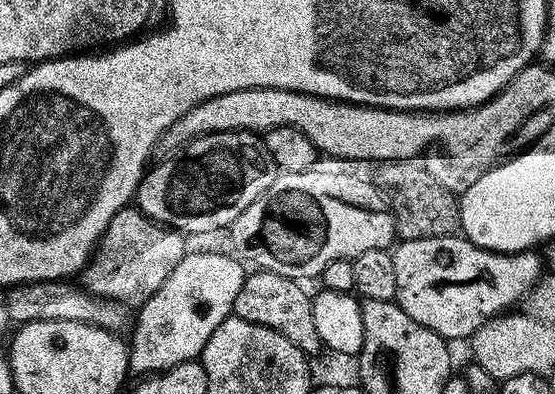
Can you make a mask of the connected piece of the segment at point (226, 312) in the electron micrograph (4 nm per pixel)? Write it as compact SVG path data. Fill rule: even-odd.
M190 251L177 263L175 270L167 274L163 286L159 286L159 290L155 290L155 294L151 294L151 298L147 298L144 304L140 305L138 312L141 313L137 316L133 337L128 337L130 373L160 374L176 368L179 364L196 361L200 357L211 334L215 334L217 327L231 315L233 303L247 275L246 265L236 255L233 256L228 256L225 252Z

